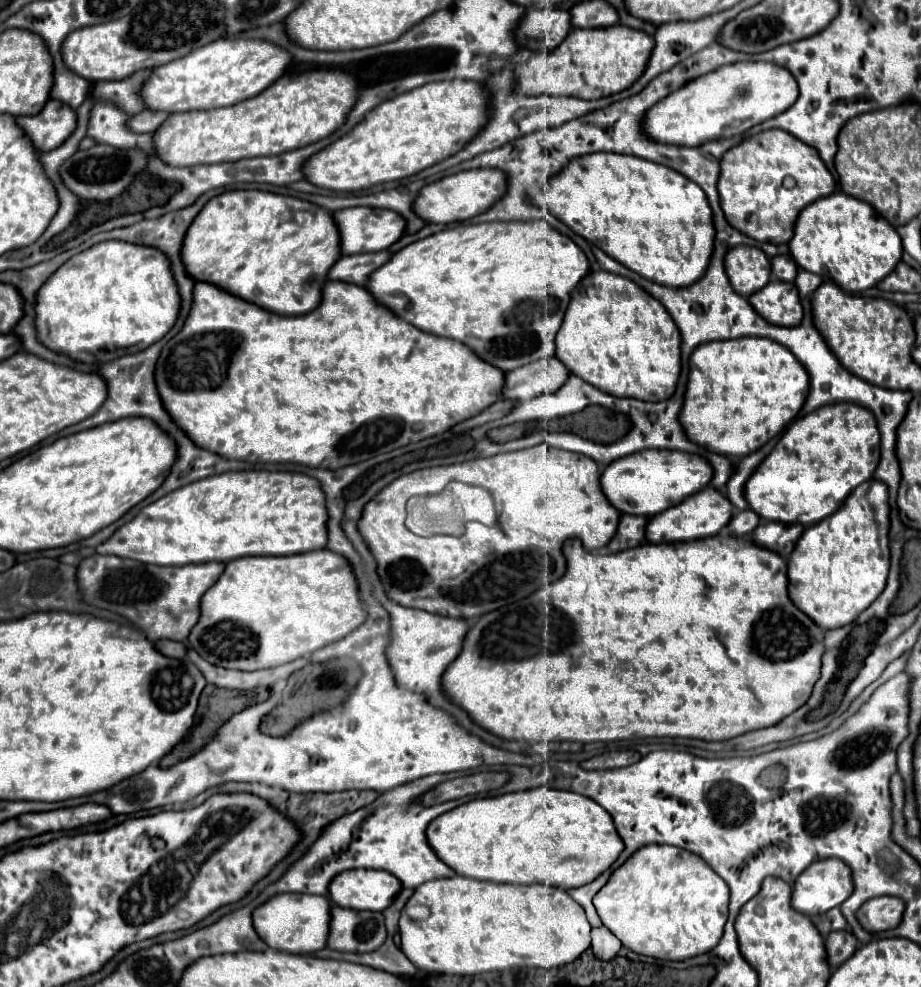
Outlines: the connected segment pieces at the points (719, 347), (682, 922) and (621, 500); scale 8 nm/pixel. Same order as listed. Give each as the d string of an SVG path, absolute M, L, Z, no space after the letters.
M734 338L702 344L690 356L690 376L680 424L688 438L704 448L742 458L780 434L802 410L810 376L802 362L770 338Z
M664 844L634 852L594 898L602 924L622 946L660 960L686 960L710 952L722 938L728 904L726 882L700 856Z
M642 450L616 460L602 472L602 488L608 500L624 514L654 516L680 504L684 498L706 488L714 476L712 464L698 456L678 450Z

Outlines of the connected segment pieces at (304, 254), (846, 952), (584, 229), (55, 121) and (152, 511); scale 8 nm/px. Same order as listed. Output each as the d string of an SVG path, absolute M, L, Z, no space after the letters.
M230 190L214 196L188 228L182 262L192 278L212 282L282 316L314 310L328 272L342 256L340 232L330 210L264 190Z
M838 930L838 932L832 932L826 936L826 952L828 952L828 962L832 968L836 968L844 960L848 960L856 948L858 948L858 940L852 932Z
M606 152L580 156L570 160L558 176L550 178L548 186L540 190L540 200L576 234L594 242L608 256L638 272L646 280L664 286L690 286L704 276L710 264L716 228L708 198L698 184L662 164Z
M50 100L36 116L20 116L18 124L26 130L36 150L58 148L76 130L76 112L60 100Z
M242 470L242 472L226 472L226 474L218 474L218 476L208 476L206 480L198 480L194 484L188 484L186 488L178 488L174 492L170 492L170 496L164 496L152 504L148 504L146 508L140 510L140 514L130 520L128 524L124 524L116 534L112 534L112 538L108 538L104 544L100 544L96 548L98 554L114 554L114 556L126 556L144 564L156 564L156 566L186 566L186 564L196 564L196 562L230 562L234 558L242 558L242 556L286 556L286 554L302 554L302 552L310 552L310 550L320 550L326 548L328 542L328 530L326 530L326 522L328 522L328 512L326 512L326 494L320 486L320 482L316 478L310 478L306 474L298 474L298 472L268 472L268 470Z

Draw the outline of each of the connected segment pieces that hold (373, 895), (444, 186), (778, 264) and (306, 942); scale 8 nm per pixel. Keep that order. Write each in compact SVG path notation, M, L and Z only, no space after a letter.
M346 870L330 882L328 894L336 906L352 908L352 910L380 910L382 912L394 902L394 898L398 896L400 890L402 890L402 884L390 872L384 872L384 870Z
M496 168L466 170L424 186L418 200L414 202L414 208L418 208L418 214L426 222L436 222L436 224L462 222L486 212L496 200L500 200L506 194L506 186L508 182L502 170L496 170Z
M774 256L772 258L772 274L782 282L792 282L798 274L798 266L790 256Z
M278 894L254 910L254 928L274 950L312 954L326 948L330 932L330 900L310 894Z

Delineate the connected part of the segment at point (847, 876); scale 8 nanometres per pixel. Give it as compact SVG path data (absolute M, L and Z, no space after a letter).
M826 858L812 862L798 878L794 884L794 894L792 894L792 906L808 916L814 914L824 914L830 908L840 906L850 894L854 892L852 884L852 870L848 864L844 864L840 858Z

